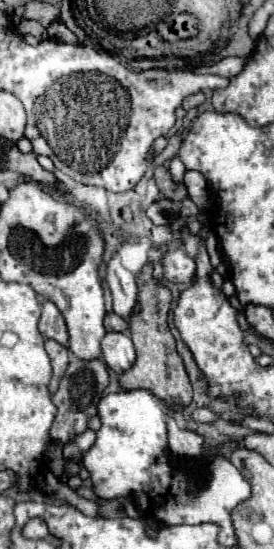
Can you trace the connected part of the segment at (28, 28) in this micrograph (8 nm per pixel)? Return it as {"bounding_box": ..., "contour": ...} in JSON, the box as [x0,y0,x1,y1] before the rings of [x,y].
{"bounding_box":[16,20,48,40],"contour":[[[22,20],[22,24],[18,24],[16,32],[18,32],[18,34],[22,34],[22,36],[32,34],[32,36],[34,36],[34,38],[38,38],[38,40],[46,40],[46,38],[48,38],[46,28],[44,28],[40,22],[34,22],[34,20]]]}

